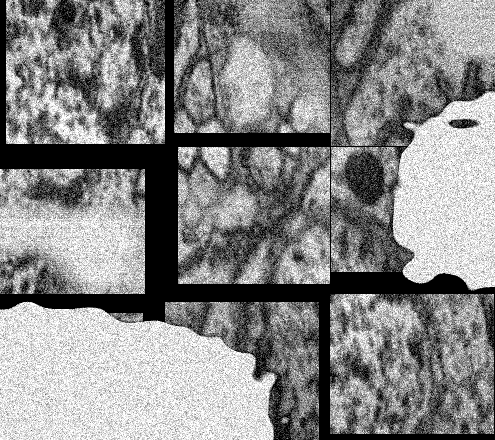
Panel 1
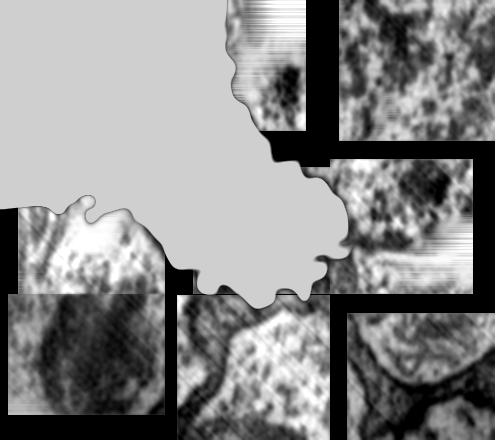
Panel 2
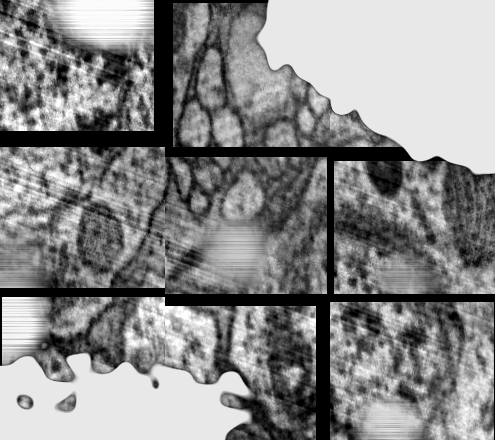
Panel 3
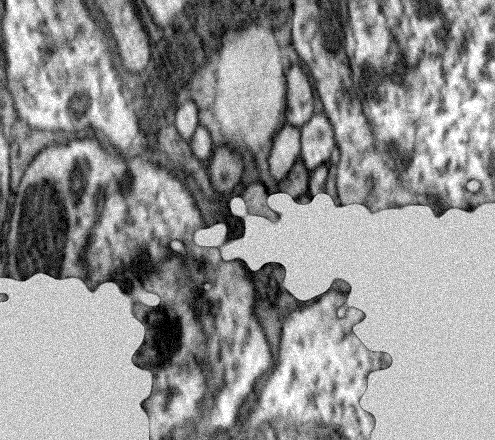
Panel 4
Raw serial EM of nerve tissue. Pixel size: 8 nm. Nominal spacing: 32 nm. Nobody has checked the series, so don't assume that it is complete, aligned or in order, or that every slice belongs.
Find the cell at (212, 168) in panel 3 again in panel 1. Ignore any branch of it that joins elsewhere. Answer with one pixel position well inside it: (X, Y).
(205, 187)

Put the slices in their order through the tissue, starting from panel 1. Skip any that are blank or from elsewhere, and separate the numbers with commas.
1, 3, 4, 2

